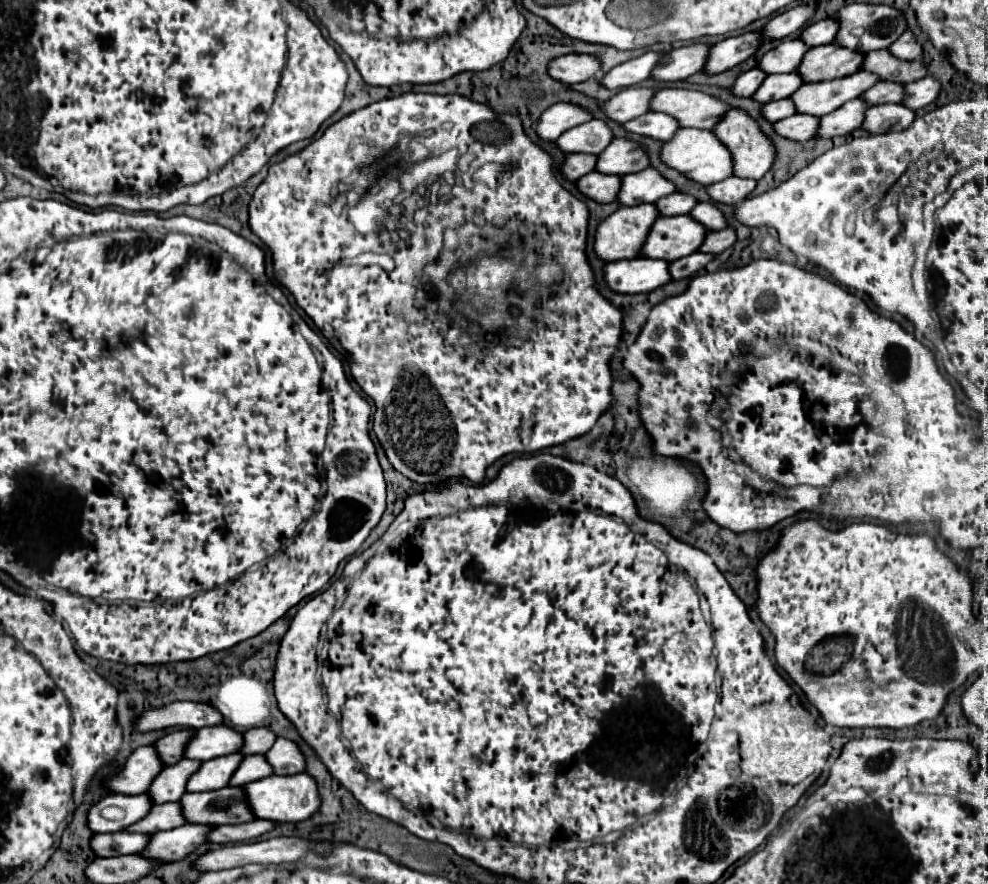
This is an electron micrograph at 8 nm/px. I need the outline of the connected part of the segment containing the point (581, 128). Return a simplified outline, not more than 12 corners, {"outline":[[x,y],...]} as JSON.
{"outline":[[602,119],[558,137],[564,153],[600,155],[614,139]]}

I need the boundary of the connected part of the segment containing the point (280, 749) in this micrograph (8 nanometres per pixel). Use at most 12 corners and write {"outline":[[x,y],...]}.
{"outline":[[278,737],[266,753],[276,775],[306,771],[306,757],[290,739]]}

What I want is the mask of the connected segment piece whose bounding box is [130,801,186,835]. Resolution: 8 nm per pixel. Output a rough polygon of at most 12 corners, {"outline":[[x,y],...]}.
{"outline":[[180,801],[154,805],[130,831],[152,833],[186,825]]}

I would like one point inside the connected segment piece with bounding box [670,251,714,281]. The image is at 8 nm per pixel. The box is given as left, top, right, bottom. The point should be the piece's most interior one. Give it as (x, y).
(687, 266)

